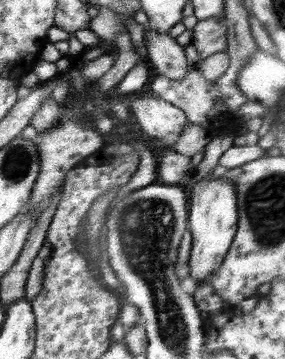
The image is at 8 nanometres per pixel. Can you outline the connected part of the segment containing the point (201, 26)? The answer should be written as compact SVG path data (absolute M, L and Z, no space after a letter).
M210 17L206 20L197 20L192 30L191 44L194 45L199 60L227 51L227 27L223 19Z

